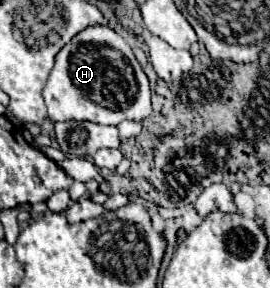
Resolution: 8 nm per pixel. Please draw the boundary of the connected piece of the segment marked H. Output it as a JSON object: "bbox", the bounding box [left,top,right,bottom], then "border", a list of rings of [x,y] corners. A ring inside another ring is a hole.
{"bbox":[43,25,153,125],"border":[[[101,25],[87,27],[59,51],[43,97],[53,123],[93,121],[99,125],[119,125],[125,119],[143,121],[153,111],[149,79],[129,43],[111,27]]]}

